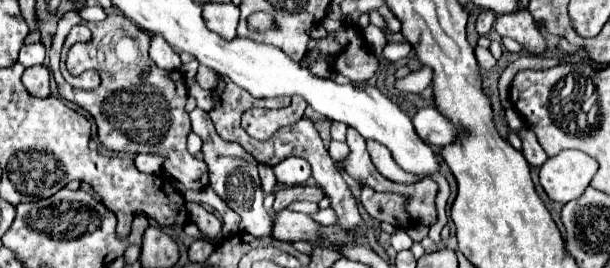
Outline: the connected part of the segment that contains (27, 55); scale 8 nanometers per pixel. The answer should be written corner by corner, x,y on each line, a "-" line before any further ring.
38,42
38,44
32,44
32,46
22,46
22,48
20,48
18,62
28,68
28,66
42,64
42,62
44,62
44,56
46,56
46,50
44,50
44,46

